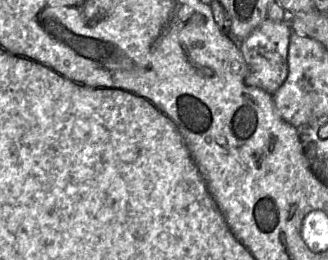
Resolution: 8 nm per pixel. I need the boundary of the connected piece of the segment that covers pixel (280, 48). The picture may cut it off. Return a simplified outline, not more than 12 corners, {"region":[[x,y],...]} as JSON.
{"region":[[267,18],[240,41],[247,85],[271,96],[288,75],[291,29]]}

